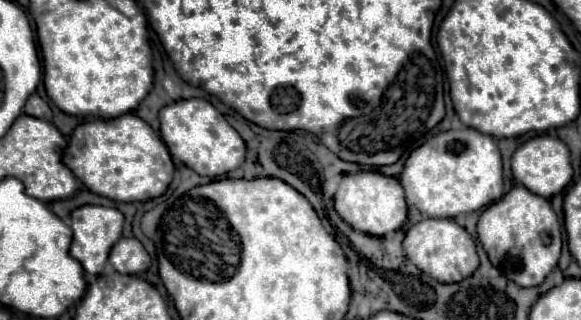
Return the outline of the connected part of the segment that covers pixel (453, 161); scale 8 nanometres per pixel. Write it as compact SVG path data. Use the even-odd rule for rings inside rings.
M461 128L461 130L449 130L439 132L431 140L427 140L423 146L411 152L411 156L405 162L405 168L399 176L399 182L403 184L405 198L409 206L415 206L423 216L429 218L457 218L459 214L475 212L483 206L489 206L491 202L499 200L503 194L503 172L501 172L501 154L495 144L495 140L487 134L481 134L473 128Z

